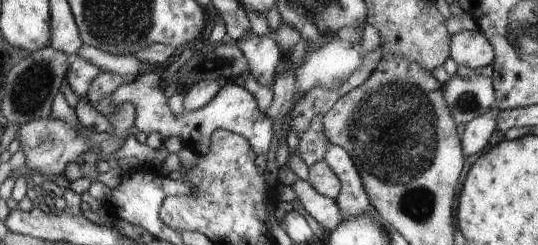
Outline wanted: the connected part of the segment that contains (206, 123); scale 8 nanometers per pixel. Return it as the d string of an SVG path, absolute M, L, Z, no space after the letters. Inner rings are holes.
M155 72L144 73L130 83L122 83L112 92L111 99L115 105L123 102L135 105L135 125L133 125L135 129L147 135L159 133L165 140L170 137L179 137L184 147L190 148L197 156L209 153L214 132L225 130L246 137L255 155L260 155L262 159L267 156L269 147L273 143L273 125L265 111L261 111L257 105L255 96L246 88L236 84L226 84L219 89L219 93L210 103L207 103L206 107L195 111L184 110L181 114L175 115L170 110L167 98L158 85L159 80L160 75Z

